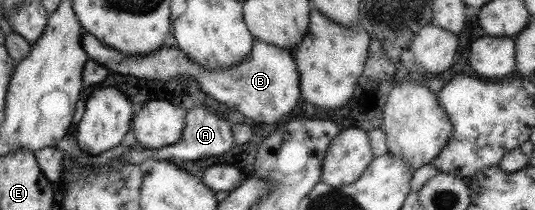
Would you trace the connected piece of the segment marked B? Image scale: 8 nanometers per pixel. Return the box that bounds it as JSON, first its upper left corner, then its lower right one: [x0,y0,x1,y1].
[81,31,299,124]

